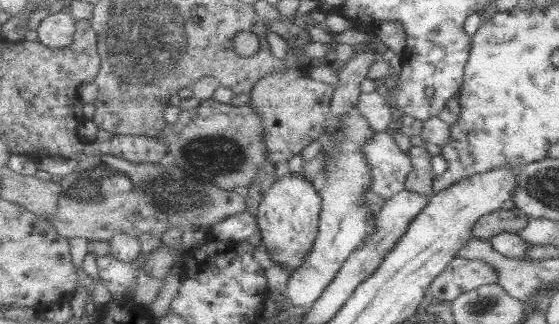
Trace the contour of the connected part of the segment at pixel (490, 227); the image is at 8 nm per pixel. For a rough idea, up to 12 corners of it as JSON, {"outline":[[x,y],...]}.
{"outline":[[508,206],[479,218],[474,236],[489,241],[528,225],[522,210]]}

